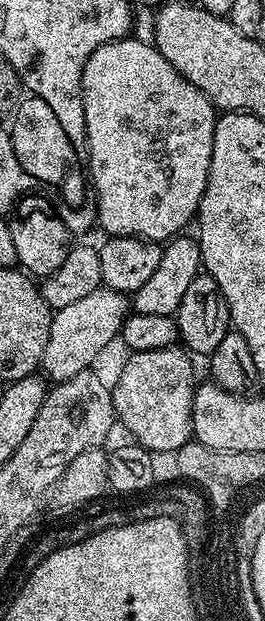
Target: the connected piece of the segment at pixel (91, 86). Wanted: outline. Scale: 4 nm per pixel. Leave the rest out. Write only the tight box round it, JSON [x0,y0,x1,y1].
[83,37,217,244]

